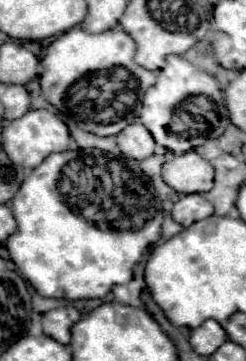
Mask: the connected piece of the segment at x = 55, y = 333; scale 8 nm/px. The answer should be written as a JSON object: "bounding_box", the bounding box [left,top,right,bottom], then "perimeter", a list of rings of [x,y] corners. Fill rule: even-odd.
{"bounding_box":[41,307,81,345],"perimeter":[[[59,307],[41,315],[43,333],[55,341],[67,345],[71,341],[71,325],[81,319],[81,313],[75,307]]]}

